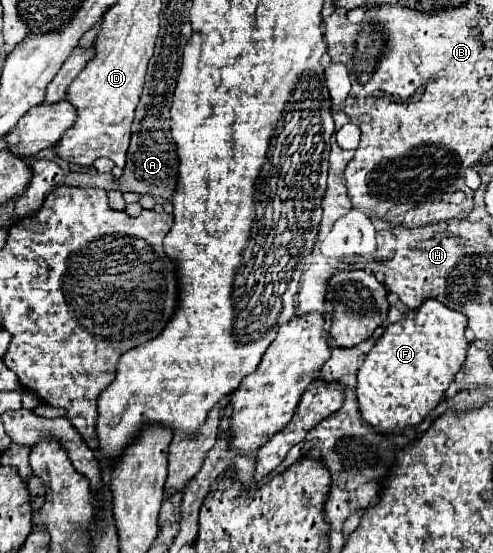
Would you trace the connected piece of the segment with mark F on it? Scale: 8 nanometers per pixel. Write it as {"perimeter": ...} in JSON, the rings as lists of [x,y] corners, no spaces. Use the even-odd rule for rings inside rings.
{"perimeter":[[[433,298],[425,300],[425,304],[413,310],[413,314],[401,318],[395,324],[389,324],[381,334],[381,338],[371,348],[371,352],[365,356],[357,372],[355,394],[359,400],[361,418],[369,426],[381,426],[381,428],[407,428],[419,424],[443,400],[449,382],[465,362],[467,354],[467,340],[463,336],[465,328],[467,328],[467,318],[463,314],[445,308],[441,302]]]}

